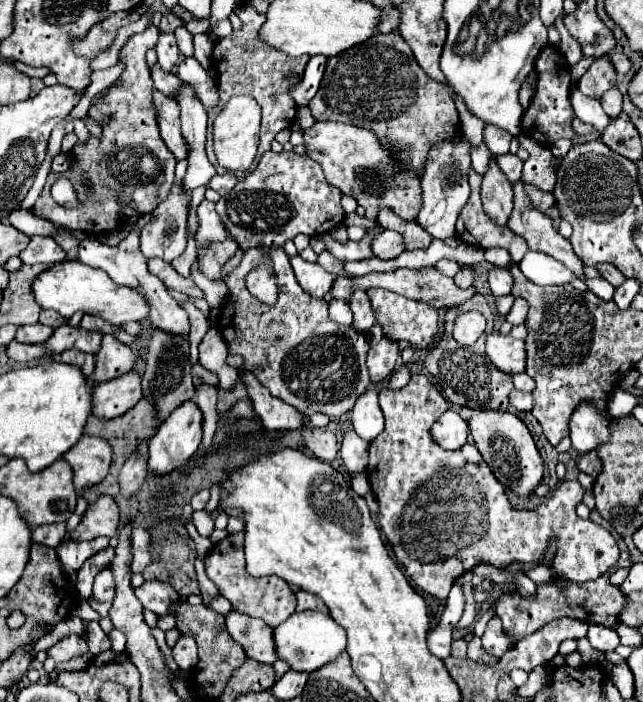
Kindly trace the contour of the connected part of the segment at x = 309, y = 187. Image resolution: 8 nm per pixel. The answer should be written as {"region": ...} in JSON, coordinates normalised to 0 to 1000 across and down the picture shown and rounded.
{"region":[[[411,217],[398,242],[373,256],[355,276],[336,288],[339,305],[376,353],[411,350],[411,359],[429,350],[442,350],[448,339],[460,333],[498,336],[535,316],[538,302],[529,293],[532,274],[510,262],[501,236],[482,222],[460,217]]]}

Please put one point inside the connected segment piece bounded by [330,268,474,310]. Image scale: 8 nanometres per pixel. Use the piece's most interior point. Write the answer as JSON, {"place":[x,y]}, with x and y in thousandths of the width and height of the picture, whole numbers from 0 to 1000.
{"place":[664,406]}

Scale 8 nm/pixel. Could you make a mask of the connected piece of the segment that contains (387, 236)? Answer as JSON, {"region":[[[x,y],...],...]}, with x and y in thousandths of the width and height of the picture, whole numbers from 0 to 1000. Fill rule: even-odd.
{"region":[[[594,328],[579,339],[579,362],[591,370],[610,370],[625,359],[625,336],[613,328]]]}

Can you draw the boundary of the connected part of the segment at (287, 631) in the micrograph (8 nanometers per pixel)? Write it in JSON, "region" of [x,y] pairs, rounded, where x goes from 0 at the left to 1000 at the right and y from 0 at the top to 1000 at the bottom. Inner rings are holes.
{"region":[[[473,869],[457,872],[445,886],[426,895],[426,912],[435,940],[448,940],[451,952],[470,954],[470,957],[488,957],[501,952],[501,946],[510,946],[538,923],[538,900],[519,886],[513,875],[501,875],[495,869]]]}

